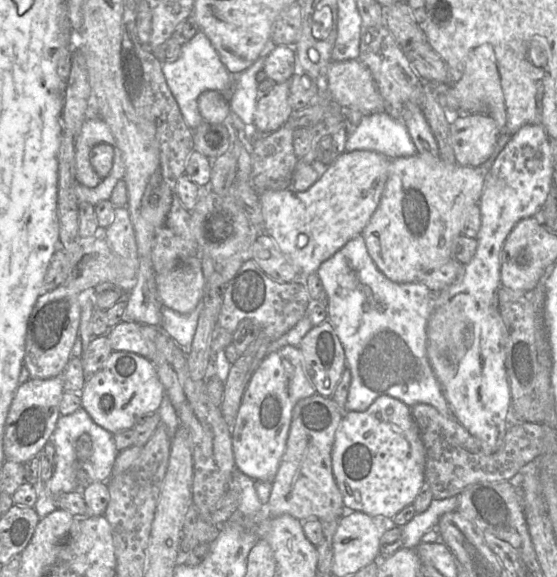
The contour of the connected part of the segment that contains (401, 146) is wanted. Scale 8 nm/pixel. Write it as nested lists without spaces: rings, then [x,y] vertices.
[[[385,112],[363,115],[355,132],[347,137],[345,151],[367,150],[380,153],[390,159],[409,157],[417,153],[416,147],[401,120],[391,118]]]

